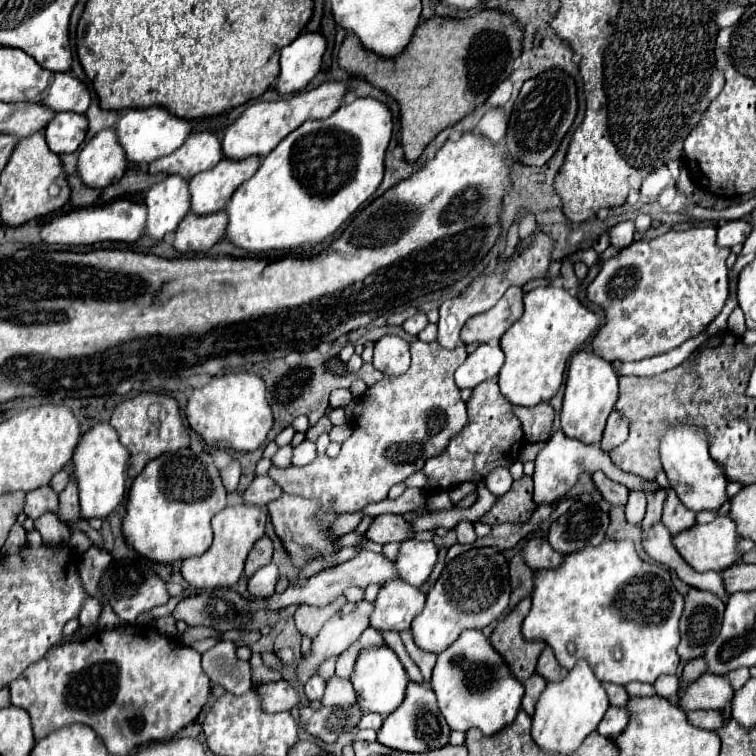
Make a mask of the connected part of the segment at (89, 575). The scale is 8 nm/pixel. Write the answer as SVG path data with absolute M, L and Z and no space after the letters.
M91 546L83 554L83 560L81 560L81 566L79 566L79 574L81 574L81 580L83 580L86 592L100 601L102 601L102 595L99 582L111 562L112 556L108 551Z

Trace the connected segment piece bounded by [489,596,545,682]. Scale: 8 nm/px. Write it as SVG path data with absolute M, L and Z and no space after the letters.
M525 596L505 620L497 624L491 634L491 644L507 660L515 678L525 682L537 666L537 658L545 648L543 640L525 640L521 634L521 622L531 608L531 596Z

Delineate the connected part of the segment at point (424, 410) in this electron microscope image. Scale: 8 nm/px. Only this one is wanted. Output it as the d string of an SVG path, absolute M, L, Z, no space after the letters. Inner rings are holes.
M415 340L411 344L411 366L403 376L385 376L381 382L371 386L365 396L365 412L361 418L357 418L351 428L353 434L349 440L343 442L341 452L337 458L329 456L319 456L307 466L289 466L289 468L271 468L269 476L289 494L297 494L303 498L319 498L321 506L325 510L333 510L337 514L343 512L357 512L363 510L371 502L381 502L387 498L391 486L403 482L411 474L419 472L425 462L431 456L437 456L445 450L449 440L463 430L467 424L467 410L465 402L459 396L459 388L453 382L453 374L459 368L459 364L465 362L467 350L465 344L461 342L453 350L441 348L437 342L425 344L421 340Z

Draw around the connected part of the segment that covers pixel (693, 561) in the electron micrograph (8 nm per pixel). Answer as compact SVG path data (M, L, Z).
M717 516L709 524L695 524L693 528L673 536L673 544L677 546L677 550L681 552L685 562L691 568L695 568L697 572L705 572L705 570L721 572L721 570L733 566L735 562L739 562L743 558L741 552L737 550L737 544L739 544L737 526L735 526L735 522L731 522L729 516Z

